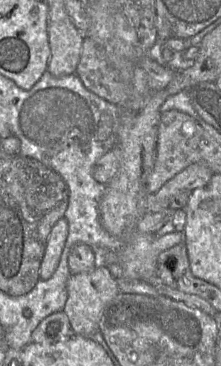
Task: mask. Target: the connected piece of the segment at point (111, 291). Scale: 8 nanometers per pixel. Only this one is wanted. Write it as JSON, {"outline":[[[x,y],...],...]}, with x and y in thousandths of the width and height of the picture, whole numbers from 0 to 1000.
{"outline":[[[448,719],[416,740],[326,749],[303,768],[303,822],[285,850],[303,858],[330,910],[403,921],[448,904],[443,885],[489,828],[543,801],[529,760],[484,724]]]}

